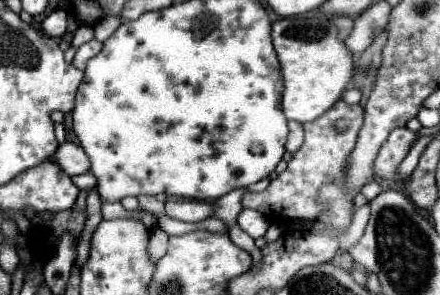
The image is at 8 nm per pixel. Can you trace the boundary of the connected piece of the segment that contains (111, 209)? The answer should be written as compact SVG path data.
M102 201L102 217L104 219L114 219L114 217L134 217L134 219L140 219L142 213L138 211L126 211L120 203L110 203L110 201Z

